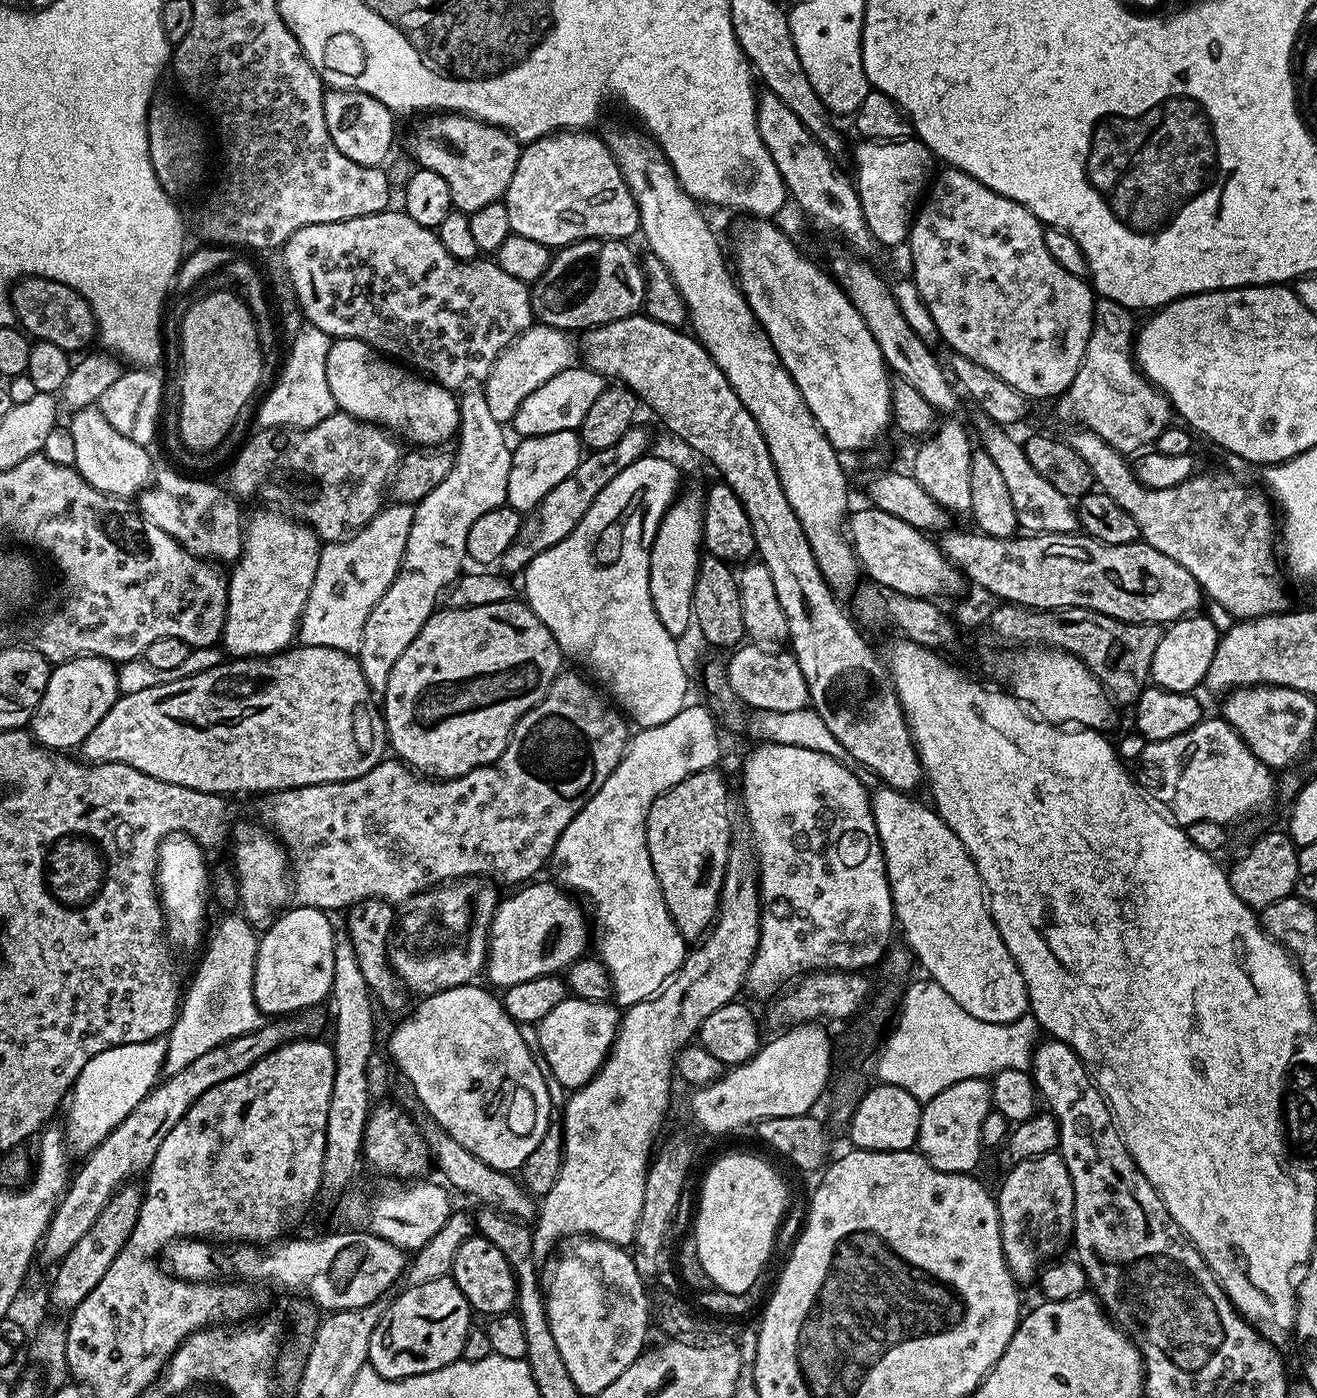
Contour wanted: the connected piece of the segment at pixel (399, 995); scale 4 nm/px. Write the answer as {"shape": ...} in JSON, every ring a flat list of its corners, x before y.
{"shape":[[383,898,362,900,351,905,348,914,348,925,346,925,348,938,354,946,354,956,358,960,358,967,362,970,366,986,369,987,375,1003,388,1012,401,1011,400,1013,403,1013,404,1003,410,999,410,996,404,984,397,978,396,971,388,963,388,939,392,933,392,925,396,922,393,905]]}

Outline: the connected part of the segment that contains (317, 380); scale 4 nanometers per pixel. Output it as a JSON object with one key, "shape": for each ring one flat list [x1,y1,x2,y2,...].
{"shape":[[311,326,304,329,292,340,288,361,276,380,276,385,268,392,268,397,256,412,260,428,313,428,338,410,334,394,326,382,326,354,330,354,333,337]]}

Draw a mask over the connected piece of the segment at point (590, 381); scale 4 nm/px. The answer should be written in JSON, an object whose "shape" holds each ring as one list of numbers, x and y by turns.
{"shape":[[573,366,562,370,562,374,554,374,554,378,550,378,550,382,542,382,542,386,538,386,538,390,534,390,534,394,525,398,522,406,518,406,518,410,514,414,511,427,516,428,518,435,529,436,529,438,558,434,562,430,575,432,579,429,582,418,586,418,590,406,594,406,594,402,598,402,605,387,606,378,589,368]]}

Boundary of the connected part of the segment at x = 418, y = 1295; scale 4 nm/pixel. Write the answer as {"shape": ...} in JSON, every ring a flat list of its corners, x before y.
{"shape":[[451,1275,405,1289,392,1305,389,1303,385,1307,384,1316,378,1322,368,1347,368,1364,387,1380,405,1380,418,1374,430,1374,434,1370,442,1370,442,1366,456,1363,462,1357,462,1342,466,1342,466,1334,474,1319,472,1309,468,1307,462,1290,458,1290]]}

